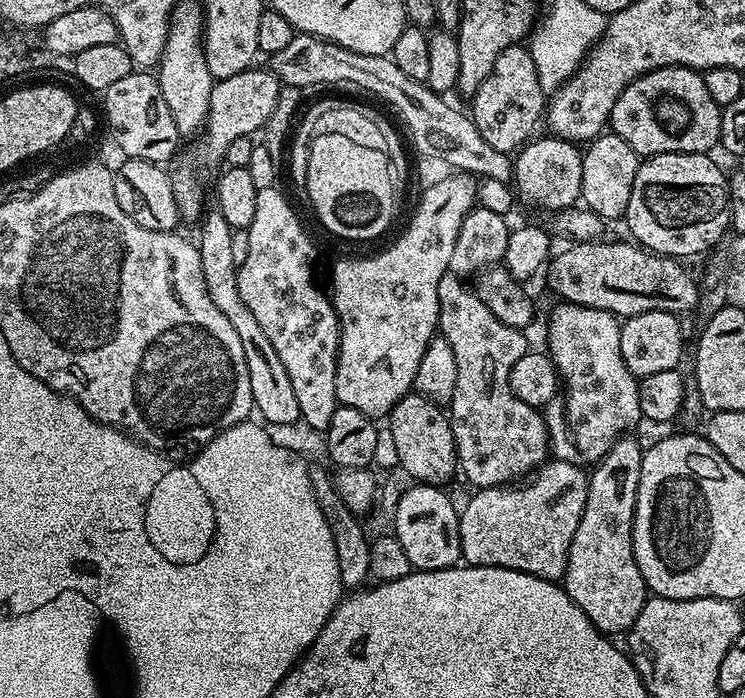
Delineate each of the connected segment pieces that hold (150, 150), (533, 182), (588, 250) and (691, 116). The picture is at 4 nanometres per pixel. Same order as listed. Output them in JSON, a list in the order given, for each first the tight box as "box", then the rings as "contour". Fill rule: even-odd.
[{"box":[102,70,182,165],"contour":[[[133,70],[126,74],[126,78],[114,82],[110,90],[102,93],[102,100],[104,100],[103,119],[108,119],[108,128],[127,159],[163,165],[164,160],[171,161],[177,155],[176,143],[181,143],[182,137],[174,126],[174,118],[170,118],[166,98],[162,98],[162,90],[151,71]]]},{"box":[514,134,583,210],"contour":[[[544,134],[541,140],[533,138],[515,153],[514,180],[518,188],[520,183],[520,188],[524,191],[524,196],[530,203],[537,204],[540,208],[552,208],[551,210],[570,208],[581,199],[583,161],[583,151],[573,141],[563,140],[560,136]]]},{"box":[546,238,699,318],"contour":[[[604,238],[569,243],[546,265],[549,286],[560,295],[561,301],[613,312],[617,318],[646,314],[650,310],[691,313],[699,302],[697,277],[692,277],[679,259],[649,252],[635,242],[627,243],[607,244]]]},{"box":[611,68,720,158],"contour":[[[659,68],[639,76],[622,94],[618,94],[618,102],[614,102],[611,131],[626,146],[636,151],[637,156],[647,158],[658,154],[674,154],[675,152],[703,152],[711,153],[720,142],[720,105],[710,98],[706,91],[706,82],[703,75],[694,68]]]}]

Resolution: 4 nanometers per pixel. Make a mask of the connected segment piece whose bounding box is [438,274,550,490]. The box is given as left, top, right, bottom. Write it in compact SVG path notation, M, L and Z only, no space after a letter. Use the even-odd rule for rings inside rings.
M451 274L442 277L438 282L438 332L446 338L446 342L450 342L458 365L458 386L454 386L454 398L450 405L456 458L459 471L462 476L464 472L465 478L473 484L473 489L498 488L527 477L549 459L548 423L537 409L513 394L512 387L508 384L514 362L518 362L518 358L522 358L522 354L530 350L525 333L519 328L506 326L506 322L498 322L498 318L490 314L490 306L486 306L486 302L482 302L482 298L478 298L475 291L464 284L467 283L461 277Z

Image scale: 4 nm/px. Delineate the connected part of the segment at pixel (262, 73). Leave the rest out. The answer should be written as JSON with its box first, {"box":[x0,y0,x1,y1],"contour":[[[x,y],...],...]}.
{"box":[171,66,282,221],"contour":[[[253,66],[242,74],[233,74],[225,80],[213,83],[210,94],[210,110],[202,129],[204,140],[197,139],[193,148],[179,153],[175,161],[176,169],[171,169],[174,202],[180,211],[181,221],[201,219],[204,208],[204,171],[207,168],[219,169],[224,164],[226,146],[239,136],[252,136],[263,129],[264,123],[274,114],[274,106],[278,106],[278,94],[282,85],[267,67]]]}

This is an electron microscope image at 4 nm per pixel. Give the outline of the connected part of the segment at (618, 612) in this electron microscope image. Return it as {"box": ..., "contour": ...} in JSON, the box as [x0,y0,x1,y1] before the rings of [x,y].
{"box":[562,434,650,634],"contour":[[[628,434],[621,436],[602,459],[595,461],[596,469],[591,469],[586,510],[582,510],[582,522],[578,522],[574,542],[570,542],[562,581],[564,593],[605,634],[627,633],[650,598],[632,549],[634,502],[638,498],[638,478],[644,457],[642,444],[632,438]]]}

